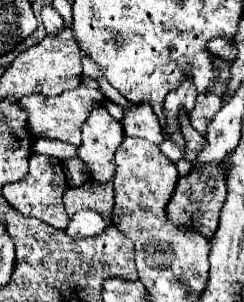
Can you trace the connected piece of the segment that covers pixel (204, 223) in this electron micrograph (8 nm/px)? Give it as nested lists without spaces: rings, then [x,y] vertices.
[[[219,161],[213,165],[205,165],[205,169],[191,169],[189,175],[185,175],[177,181],[177,189],[175,189],[173,197],[169,199],[169,205],[167,205],[169,221],[173,221],[173,225],[177,225],[179,229],[197,231],[205,239],[211,241],[213,233],[217,231],[219,213],[221,213],[221,207],[223,207],[225,195],[227,195],[225,185],[227,185],[227,177],[225,177],[225,171],[219,165]]]

